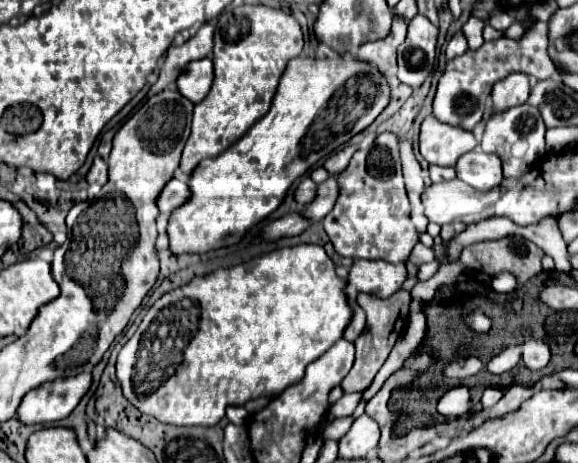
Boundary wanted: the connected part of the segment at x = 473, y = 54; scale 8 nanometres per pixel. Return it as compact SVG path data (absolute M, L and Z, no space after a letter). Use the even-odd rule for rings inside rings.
M533 22L519 40L511 40L501 36L493 42L485 42L479 50L467 50L455 60L447 62L447 70L443 72L437 94L433 100L433 114L451 126L459 126L465 130L473 130L473 126L481 120L485 98L491 94L491 88L497 80L505 78L511 72L525 72L537 80L551 78L555 68L551 58L547 56L548 23Z

